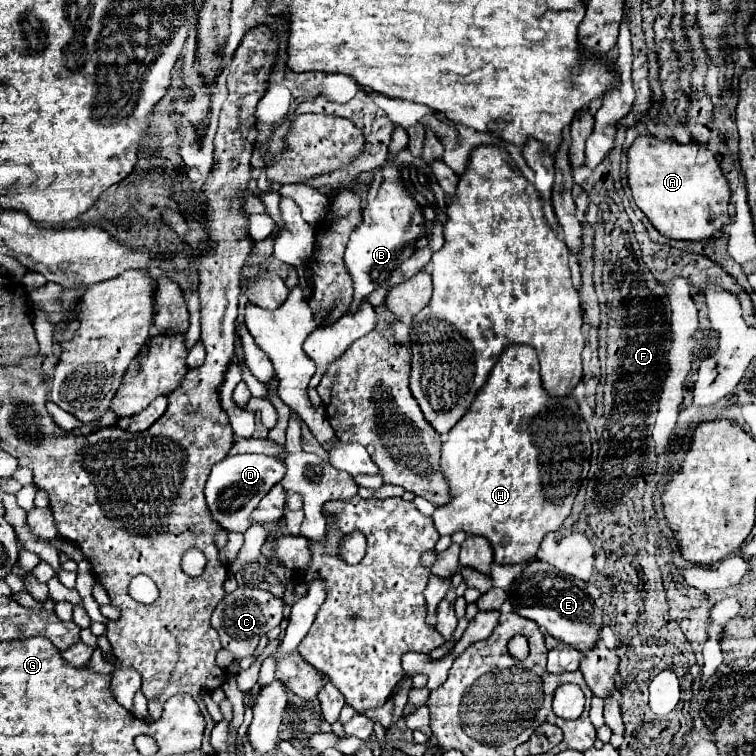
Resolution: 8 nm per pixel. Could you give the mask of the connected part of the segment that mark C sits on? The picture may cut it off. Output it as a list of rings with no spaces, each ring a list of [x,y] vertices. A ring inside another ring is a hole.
[[[238,587],[234,593],[228,593],[214,609],[212,627],[218,631],[222,647],[228,649],[234,655],[234,659],[244,659],[256,651],[260,639],[268,631],[280,625],[284,617],[282,611],[284,611],[284,601],[276,599],[272,593],[262,591],[262,589]]]

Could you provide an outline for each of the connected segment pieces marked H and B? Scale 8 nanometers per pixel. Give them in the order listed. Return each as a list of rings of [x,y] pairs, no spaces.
[[[508,347],[508,351],[504,351],[500,355],[500,361],[496,363],[496,367],[492,369],[486,385],[480,389],[480,393],[476,395],[472,407],[466,411],[466,415],[456,423],[456,427],[452,427],[452,431],[448,433],[448,439],[446,443],[442,445],[442,459],[440,459],[440,467],[442,467],[442,473],[448,481],[448,487],[450,487],[450,503],[448,505],[442,505],[442,507],[436,507],[432,519],[434,519],[434,525],[438,529],[440,535],[452,535],[456,531],[464,531],[468,535],[480,535],[480,537],[486,537],[490,543],[492,543],[492,549],[494,549],[494,561],[498,565],[516,565],[516,563],[530,563],[538,549],[540,549],[540,543],[542,539],[550,533],[550,531],[558,531],[560,525],[564,523],[564,519],[572,513],[572,503],[576,499],[576,493],[582,485],[582,479],[584,479],[584,473],[588,473],[590,469],[590,435],[588,435],[588,427],[586,423],[582,421],[580,417],[580,411],[578,411],[578,405],[574,401],[574,397],[562,397],[562,399],[552,399],[542,383],[540,383],[540,365],[538,365],[538,359],[536,359],[536,351],[532,351],[532,347]]]
[[[408,149],[398,153],[394,159],[388,159],[372,179],[372,189],[368,191],[366,205],[362,211],[362,223],[350,235],[344,261],[354,279],[354,305],[368,297],[378,287],[394,287],[408,277],[422,271],[432,255],[444,245],[444,223],[446,223],[446,193],[436,181],[432,169],[420,159],[412,157]]]

